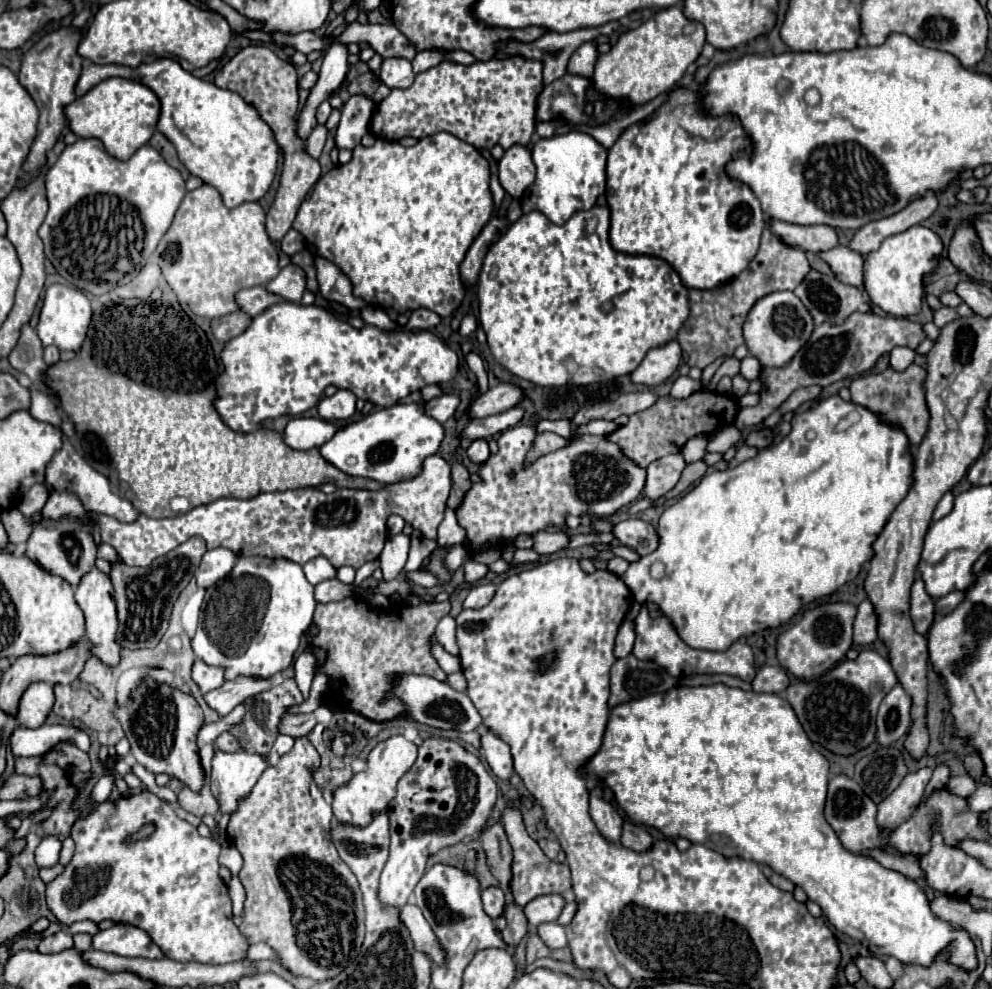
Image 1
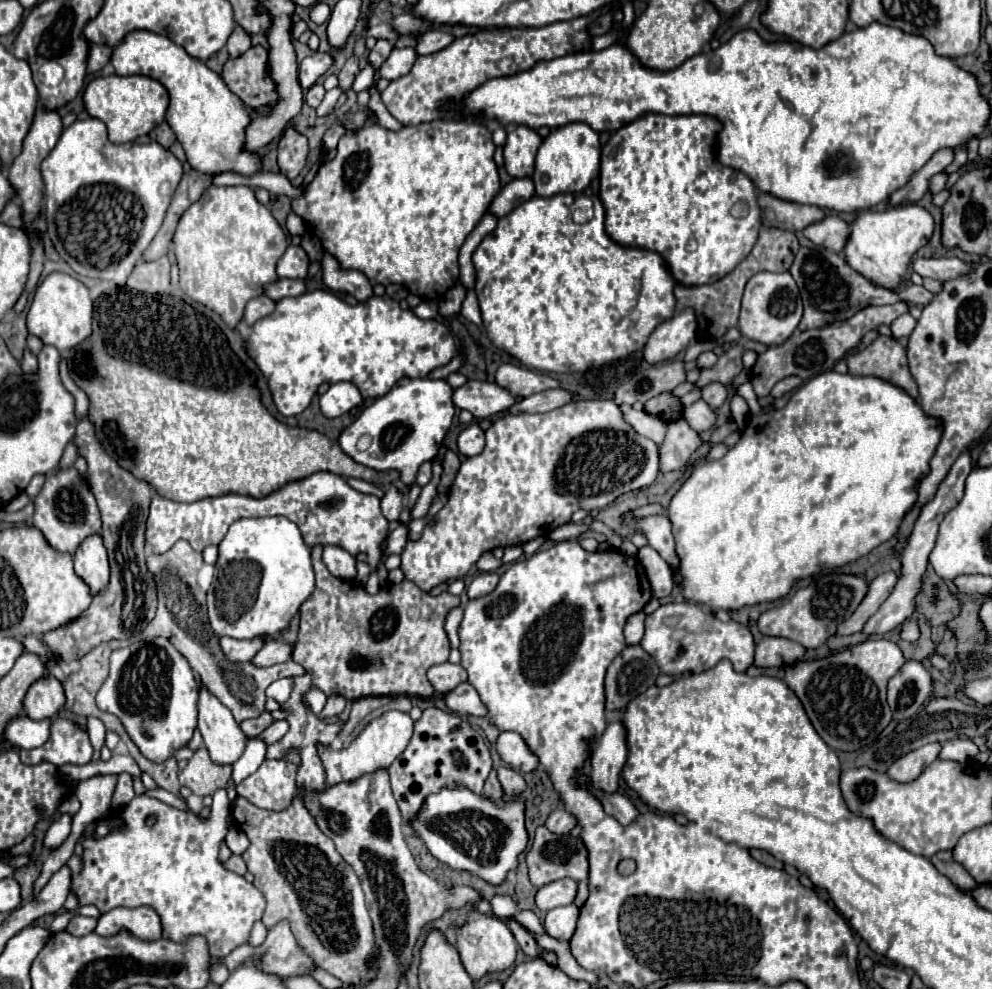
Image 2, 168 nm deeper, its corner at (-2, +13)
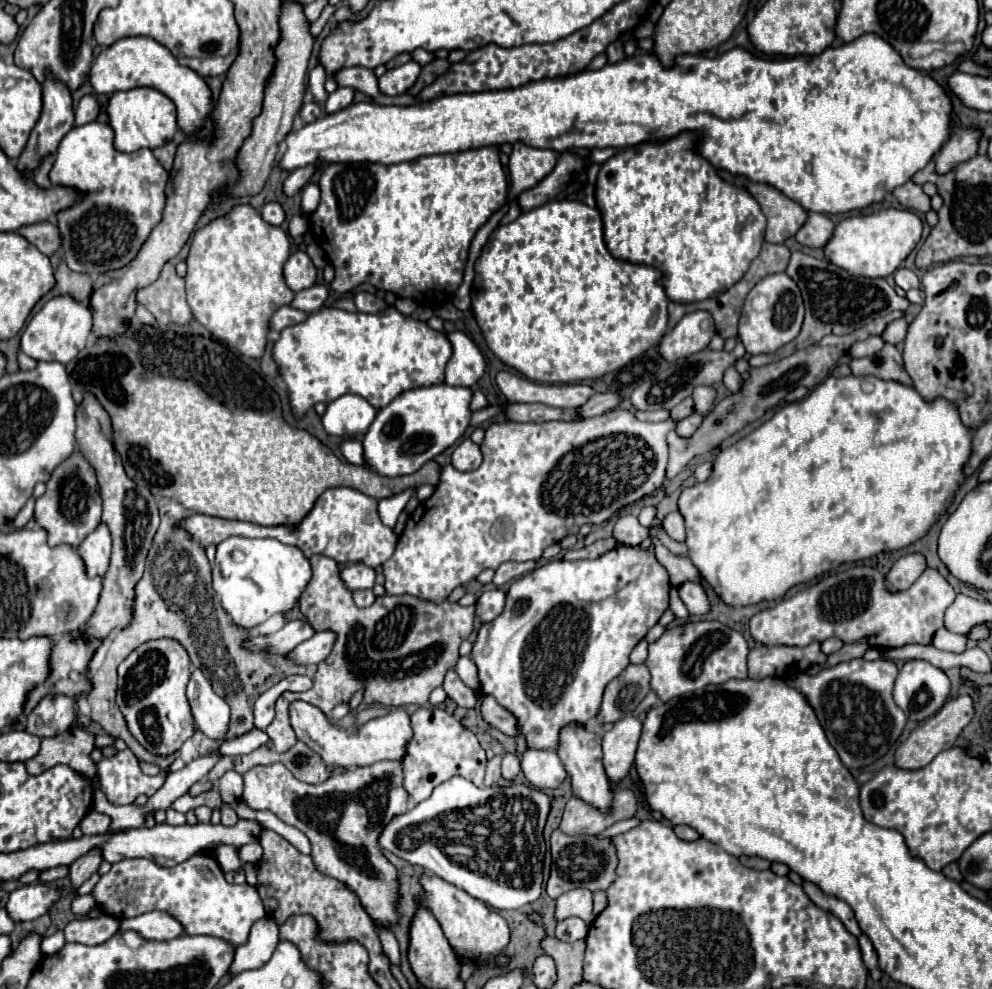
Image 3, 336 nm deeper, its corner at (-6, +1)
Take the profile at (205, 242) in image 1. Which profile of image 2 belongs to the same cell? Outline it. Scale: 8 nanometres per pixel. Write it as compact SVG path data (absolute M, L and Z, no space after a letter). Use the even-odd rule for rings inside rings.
M210 186L178 222L174 254L180 268L180 290L192 300L216 310L232 330L244 318L248 300L264 294L264 284L276 282L276 262L284 254L286 234L248 186Z

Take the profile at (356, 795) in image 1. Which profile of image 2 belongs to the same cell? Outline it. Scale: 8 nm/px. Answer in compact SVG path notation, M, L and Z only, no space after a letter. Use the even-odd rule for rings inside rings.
M386 710L382 716L370 720L368 726L348 746L342 746L340 750L332 750L330 746L322 746L322 744L316 746L328 784L332 786L338 782L356 780L366 772L376 772L378 768L388 768L410 742L412 730L414 730L414 720L406 712Z

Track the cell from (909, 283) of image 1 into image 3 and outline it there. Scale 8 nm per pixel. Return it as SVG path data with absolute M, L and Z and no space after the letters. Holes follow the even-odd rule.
M880 210L874 214L860 214L854 218L842 220L834 236L830 238L824 254L830 256L830 262L848 270L850 274L864 278L886 278L894 274L908 254L916 248L922 238L922 220L910 210Z

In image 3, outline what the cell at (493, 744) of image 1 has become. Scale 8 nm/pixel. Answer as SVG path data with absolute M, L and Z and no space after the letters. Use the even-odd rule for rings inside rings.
M524 750L520 768L526 780L538 790L558 788L566 778L566 770L554 750Z

